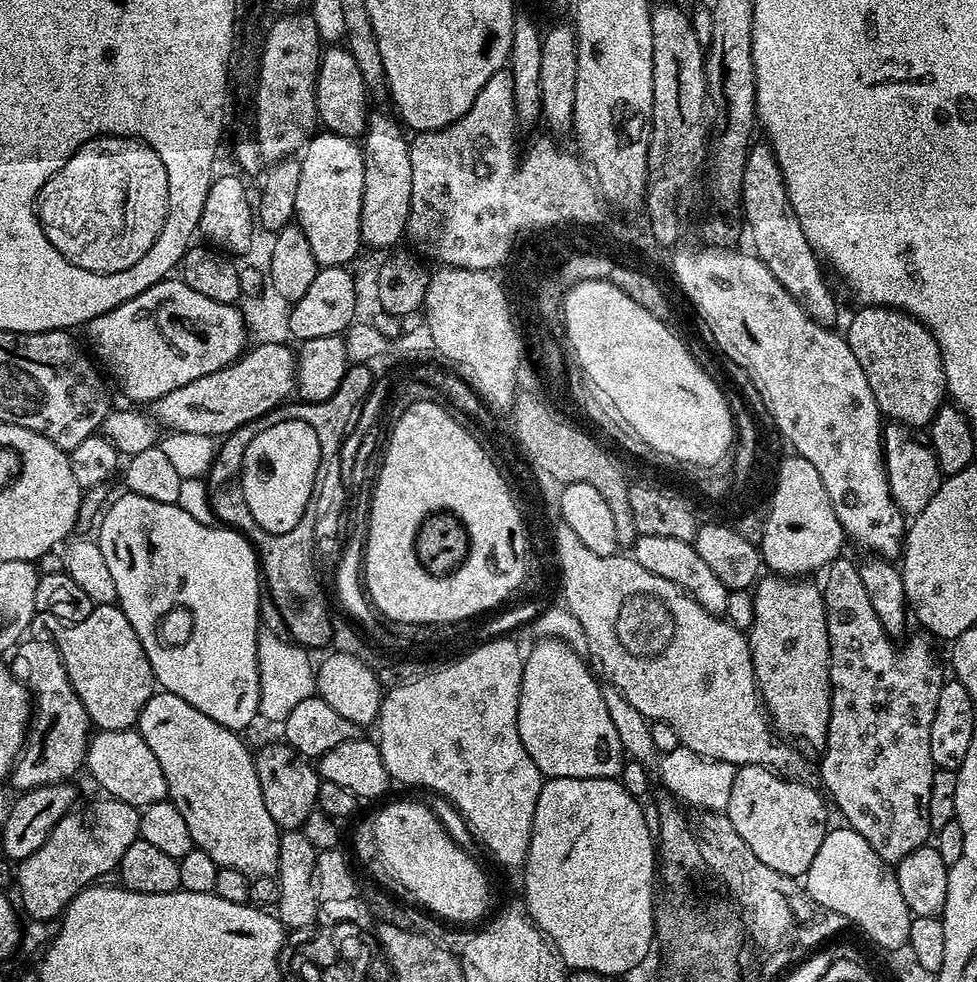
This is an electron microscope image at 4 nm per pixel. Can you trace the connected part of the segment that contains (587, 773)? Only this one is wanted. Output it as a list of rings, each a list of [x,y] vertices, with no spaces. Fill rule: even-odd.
[[[542,638],[536,643],[525,655],[519,692],[518,730],[526,752],[541,775],[549,779],[617,779],[626,753],[606,708],[599,679],[588,670],[581,653],[564,641]]]

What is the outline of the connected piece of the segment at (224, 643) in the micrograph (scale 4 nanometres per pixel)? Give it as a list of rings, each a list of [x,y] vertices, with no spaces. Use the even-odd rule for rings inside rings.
[[[127,490],[121,491],[121,493],[116,501],[113,499],[103,509],[98,520],[100,533],[95,533],[94,539],[102,550],[102,558],[106,558],[106,566],[110,569],[111,576],[114,577],[114,590],[118,606],[124,611],[126,618],[130,618],[130,626],[134,626],[134,634],[138,634],[138,642],[142,642],[142,650],[146,650],[146,658],[150,658],[150,666],[156,675],[157,685],[165,692],[178,694],[178,698],[182,698],[182,702],[190,702],[190,706],[194,706],[194,710],[202,710],[202,714],[206,714],[206,718],[214,718],[214,722],[227,728],[241,730],[240,728],[246,727],[252,719],[257,719],[260,711],[256,635],[262,631],[259,614],[262,573],[256,559],[255,548],[236,529],[198,522],[194,518],[190,518],[190,514],[186,514],[186,510],[182,510],[177,504],[163,504],[154,498],[146,498],[142,494]]]

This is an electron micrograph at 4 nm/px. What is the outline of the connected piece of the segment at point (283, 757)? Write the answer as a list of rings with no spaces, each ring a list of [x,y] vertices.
[[[286,742],[268,744],[259,753],[255,753],[256,773],[262,786],[262,798],[266,801],[266,810],[274,818],[276,827],[285,832],[303,829],[306,818],[317,811],[318,790],[321,784],[319,771],[312,768],[307,759],[292,749]]]

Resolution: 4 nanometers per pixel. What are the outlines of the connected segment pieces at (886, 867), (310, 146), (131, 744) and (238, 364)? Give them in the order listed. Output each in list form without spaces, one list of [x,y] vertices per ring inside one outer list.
[[[847,826],[839,827],[824,835],[814,862],[810,862],[806,873],[808,895],[826,910],[845,915],[852,926],[860,927],[883,950],[908,943],[913,915],[906,906],[906,898],[902,898],[902,890],[898,890],[893,865],[878,858],[862,834]]]
[[[324,130],[304,145],[299,161],[294,222],[306,236],[306,242],[310,242],[310,251],[320,268],[351,265],[351,260],[362,252],[360,219],[364,149],[351,136],[339,136]]]
[[[126,730],[97,731],[88,742],[86,772],[89,772],[109,797],[126,802],[138,809],[149,808],[154,802],[168,799],[166,774],[158,766],[158,758],[150,751],[150,746],[141,738],[139,731]]]
[[[259,344],[249,347],[233,364],[227,364],[214,374],[202,374],[170,394],[162,394],[154,402],[156,424],[172,432],[206,434],[213,438],[229,436],[244,424],[259,421],[293,395],[296,386],[297,353],[288,344]]]

